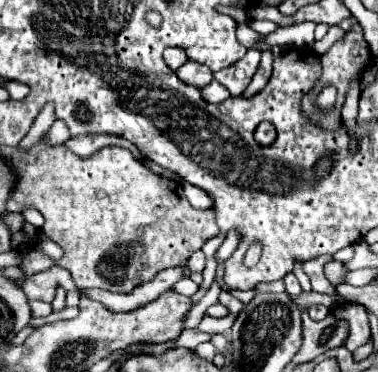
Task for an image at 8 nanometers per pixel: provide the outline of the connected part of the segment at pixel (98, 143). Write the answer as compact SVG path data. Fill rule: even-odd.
M77 136L77 138L69 138L67 142L63 142L67 150L75 152L81 158L87 158L95 154L97 150L111 146L111 144L113 144L113 136Z

